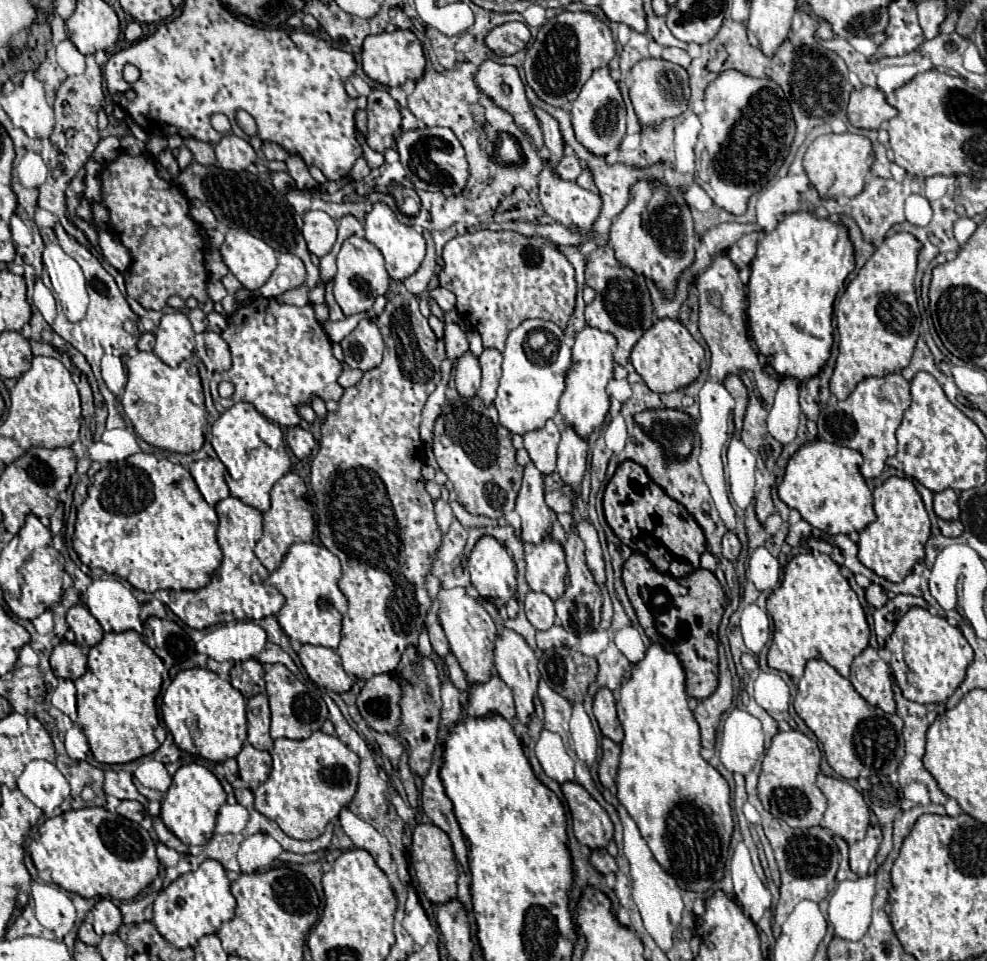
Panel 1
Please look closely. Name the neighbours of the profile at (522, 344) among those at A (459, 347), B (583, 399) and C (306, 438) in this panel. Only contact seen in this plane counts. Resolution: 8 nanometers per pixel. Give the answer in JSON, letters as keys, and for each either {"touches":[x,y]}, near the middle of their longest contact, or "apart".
{"A":"apart","B":{"touches":[565,381]},"C":"apart"}

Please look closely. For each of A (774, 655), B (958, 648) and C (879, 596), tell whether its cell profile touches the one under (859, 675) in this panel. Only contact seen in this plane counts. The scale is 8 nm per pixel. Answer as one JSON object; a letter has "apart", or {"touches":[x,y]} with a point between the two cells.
{"A":{"touches":[853,660]},"B":{"touches":[890,672]},"C":"apart"}

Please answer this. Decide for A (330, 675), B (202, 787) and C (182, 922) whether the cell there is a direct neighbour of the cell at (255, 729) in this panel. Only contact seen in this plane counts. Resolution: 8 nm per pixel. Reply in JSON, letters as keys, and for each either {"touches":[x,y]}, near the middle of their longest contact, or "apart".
{"A":"apart","B":"apart","C":"apart"}

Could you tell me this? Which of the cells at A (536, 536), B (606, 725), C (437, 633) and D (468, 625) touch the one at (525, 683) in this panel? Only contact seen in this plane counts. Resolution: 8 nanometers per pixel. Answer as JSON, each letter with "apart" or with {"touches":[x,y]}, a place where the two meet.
{"A":"apart","B":"apart","C":"apart","D":{"touches":[493,648]}}

